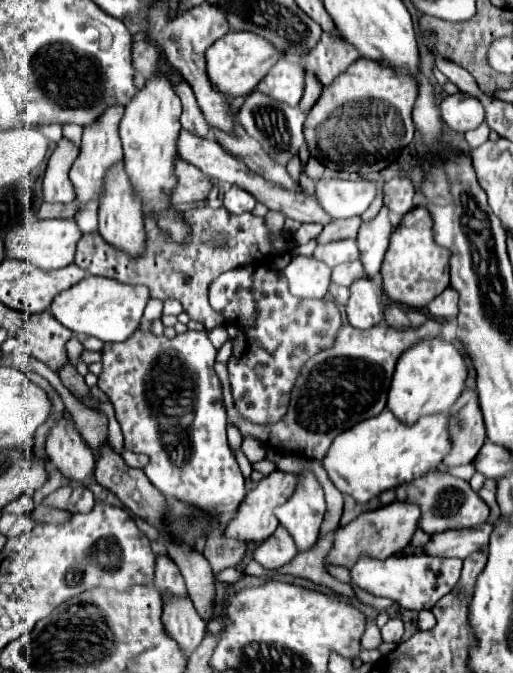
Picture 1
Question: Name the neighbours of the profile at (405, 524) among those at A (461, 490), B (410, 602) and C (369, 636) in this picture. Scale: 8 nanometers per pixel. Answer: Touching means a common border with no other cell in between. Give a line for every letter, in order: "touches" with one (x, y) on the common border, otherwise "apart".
A: touches (415, 505)
B: touches (374, 557)
C: apart

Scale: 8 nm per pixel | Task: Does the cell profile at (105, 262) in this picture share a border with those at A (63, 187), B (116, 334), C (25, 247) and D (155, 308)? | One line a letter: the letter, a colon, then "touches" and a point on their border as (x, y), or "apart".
A: apart
B: touches (122, 281)
C: touches (75, 247)
D: touches (157, 297)

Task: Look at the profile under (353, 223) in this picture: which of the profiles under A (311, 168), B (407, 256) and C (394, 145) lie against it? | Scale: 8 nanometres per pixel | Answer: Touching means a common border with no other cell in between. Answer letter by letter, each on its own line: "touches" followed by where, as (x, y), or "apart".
A: apart
B: apart
C: apart

